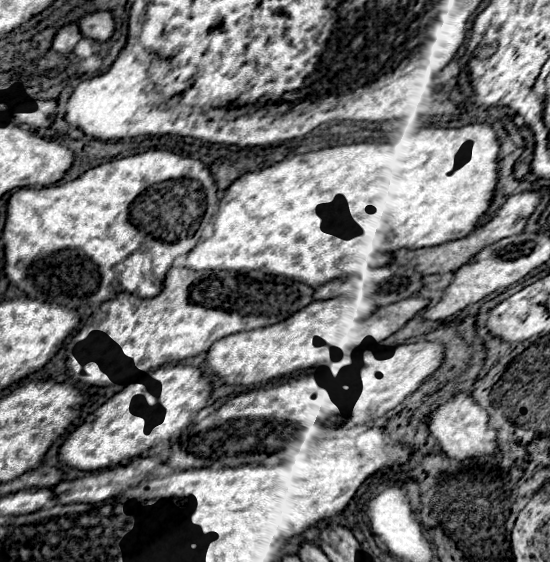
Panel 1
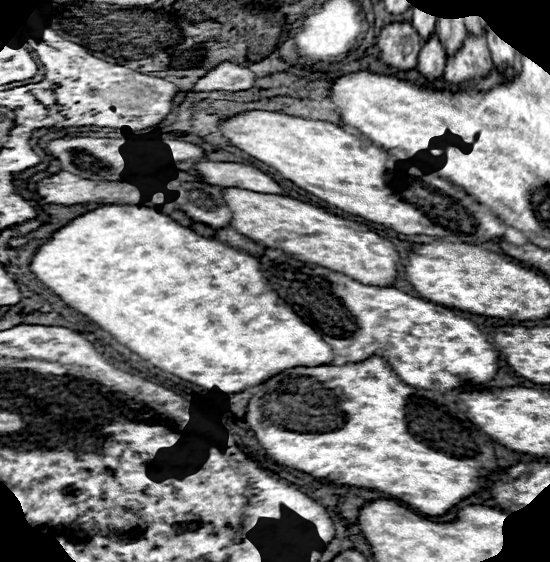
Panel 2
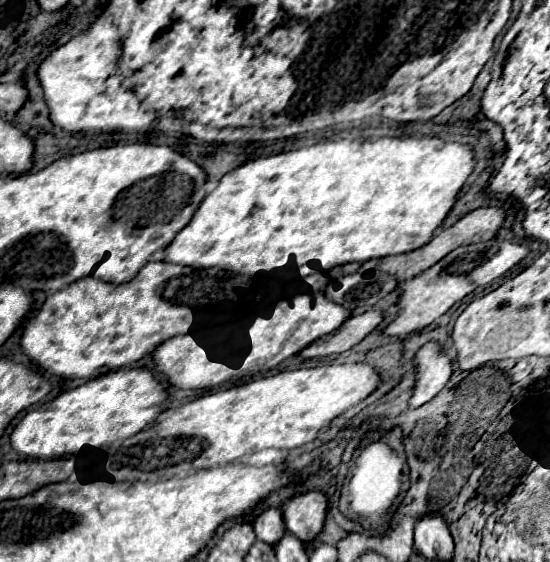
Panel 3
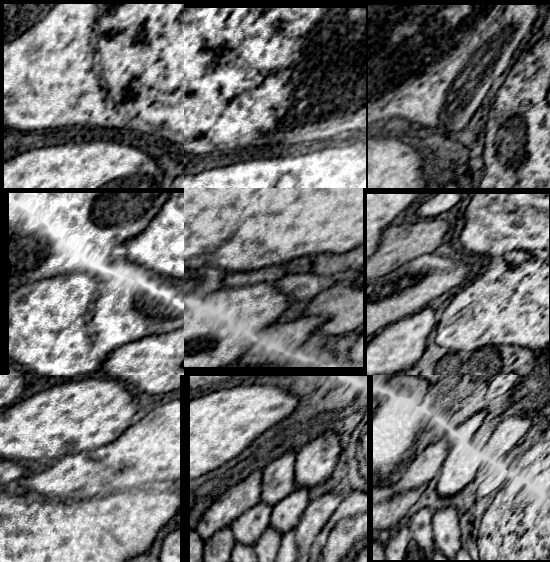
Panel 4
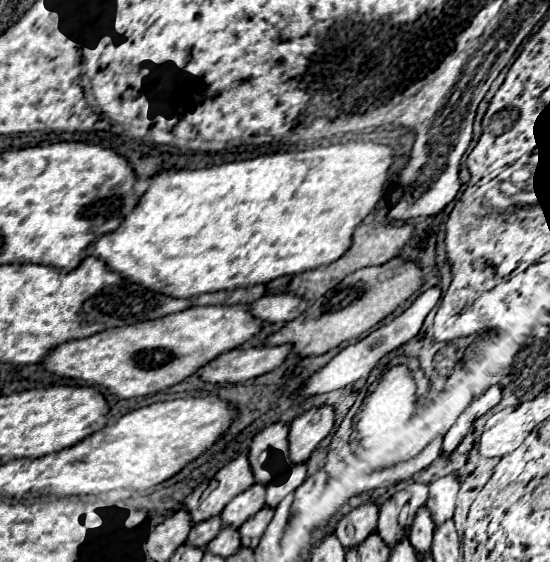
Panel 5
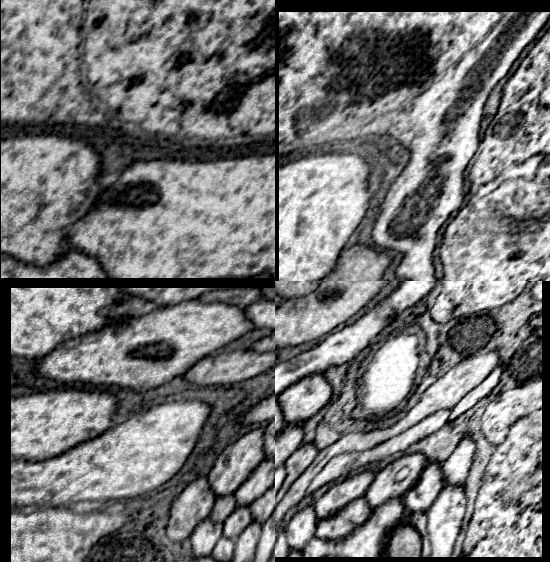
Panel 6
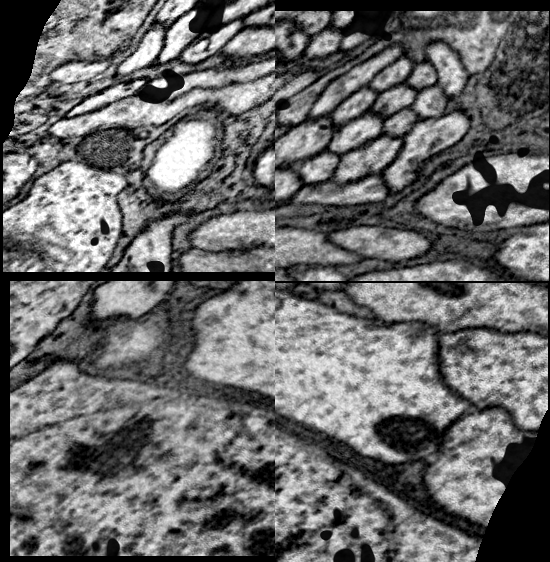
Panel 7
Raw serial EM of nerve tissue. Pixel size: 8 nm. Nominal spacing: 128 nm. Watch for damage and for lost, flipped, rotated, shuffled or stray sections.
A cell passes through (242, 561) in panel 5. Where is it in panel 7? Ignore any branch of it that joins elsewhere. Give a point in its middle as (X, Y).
(396, 72)

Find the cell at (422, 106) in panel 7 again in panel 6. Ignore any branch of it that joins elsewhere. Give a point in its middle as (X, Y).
(207, 533)

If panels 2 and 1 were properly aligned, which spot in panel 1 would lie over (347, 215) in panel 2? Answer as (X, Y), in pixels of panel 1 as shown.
(262, 381)

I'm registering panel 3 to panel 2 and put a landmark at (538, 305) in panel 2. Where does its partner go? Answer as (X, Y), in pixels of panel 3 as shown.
(49, 433)

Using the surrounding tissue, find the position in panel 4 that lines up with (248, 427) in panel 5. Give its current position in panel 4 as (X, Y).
(264, 423)

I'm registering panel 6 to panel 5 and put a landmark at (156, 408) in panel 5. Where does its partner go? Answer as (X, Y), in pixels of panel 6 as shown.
(178, 406)

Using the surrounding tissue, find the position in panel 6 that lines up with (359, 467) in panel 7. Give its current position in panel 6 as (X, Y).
(135, 143)

